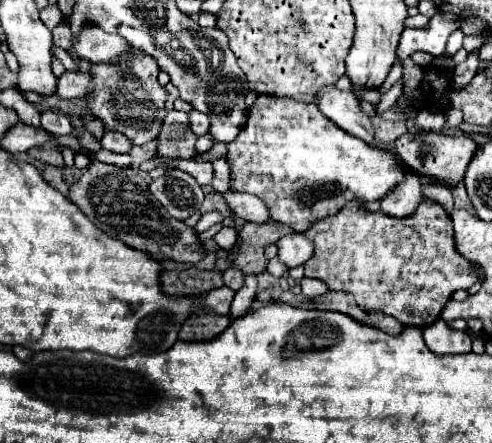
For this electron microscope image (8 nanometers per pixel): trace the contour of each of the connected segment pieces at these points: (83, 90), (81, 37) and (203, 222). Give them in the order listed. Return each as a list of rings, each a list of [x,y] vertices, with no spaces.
[[[66,71],[62,77],[58,77],[58,99],[74,99],[74,97],[86,97],[90,85],[90,75],[80,71]]]
[[[96,25],[82,27],[76,37],[74,45],[80,59],[88,59],[92,63],[106,63],[106,61],[118,61],[126,49],[130,49],[130,43],[118,35],[104,33]]]
[[[214,211],[214,213],[206,213],[206,215],[202,215],[202,219],[196,223],[194,231],[196,231],[196,233],[202,233],[202,231],[206,231],[208,227],[212,227],[214,223],[220,223],[220,221],[222,221],[222,215],[220,215],[218,211]]]

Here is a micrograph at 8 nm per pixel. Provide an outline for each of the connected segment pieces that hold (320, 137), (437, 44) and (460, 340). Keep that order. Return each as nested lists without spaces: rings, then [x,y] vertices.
[[[266,93],[256,97],[240,135],[226,145],[226,161],[230,165],[230,189],[258,195],[266,201],[270,219],[288,225],[296,233],[306,233],[316,221],[336,215],[352,199],[382,199],[390,189],[394,189],[394,185],[398,185],[398,181],[406,179],[404,165],[394,153],[376,149],[338,129],[328,117],[318,113],[314,103],[300,103],[292,97]]]
[[[438,11],[430,19],[428,29],[408,29],[402,33],[402,41],[398,45],[398,57],[408,59],[414,51],[424,51],[434,57],[442,55],[446,49],[446,39],[452,31],[460,27],[460,19],[452,13]]]
[[[442,319],[424,329],[424,341],[436,355],[456,355],[472,351],[470,335],[466,331],[450,329]]]

